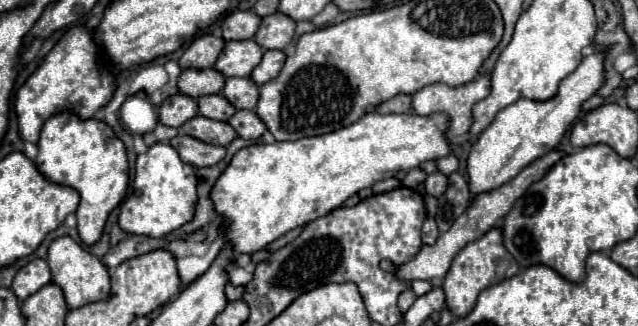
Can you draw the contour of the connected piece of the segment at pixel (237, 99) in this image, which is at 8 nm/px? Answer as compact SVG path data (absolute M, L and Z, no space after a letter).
M229 77L225 81L223 95L235 109L255 109L259 87L249 77Z

